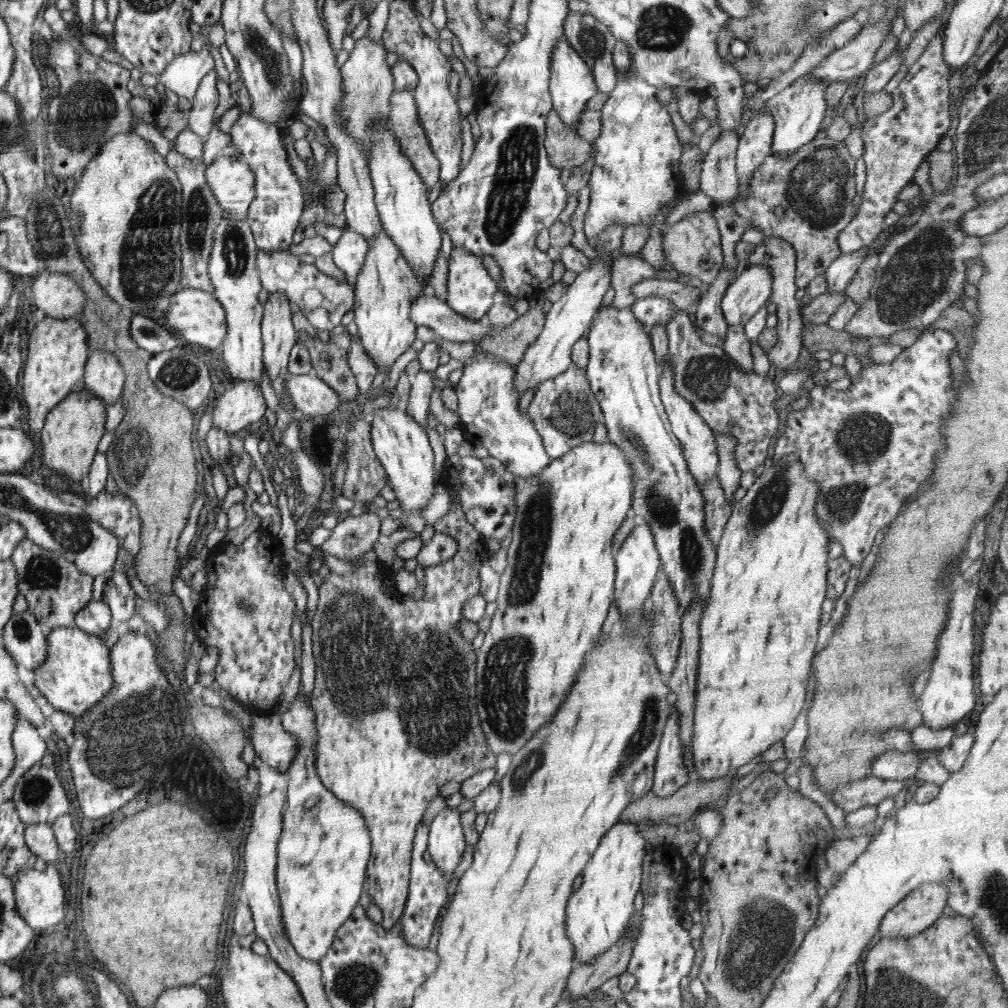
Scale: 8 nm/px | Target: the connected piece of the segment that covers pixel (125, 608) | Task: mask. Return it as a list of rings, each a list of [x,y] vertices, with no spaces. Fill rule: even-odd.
[[[110,571],[94,577],[94,598],[105,602],[111,610],[114,624],[121,629],[134,616],[137,595],[126,573]]]

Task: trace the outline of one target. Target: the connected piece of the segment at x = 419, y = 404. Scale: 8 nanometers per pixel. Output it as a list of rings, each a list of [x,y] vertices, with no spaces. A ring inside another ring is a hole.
[[[421,369],[416,374],[416,380],[411,384],[412,389],[410,390],[406,414],[416,419],[420,426],[426,427],[431,393],[434,390],[434,374]]]

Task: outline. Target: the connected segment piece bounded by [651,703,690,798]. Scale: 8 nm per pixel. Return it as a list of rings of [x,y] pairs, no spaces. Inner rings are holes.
[[[673,706],[663,730],[662,740],[655,762],[655,773],[651,791],[664,798],[674,794],[689,780],[689,773],[683,765],[683,748],[679,739],[679,712]]]

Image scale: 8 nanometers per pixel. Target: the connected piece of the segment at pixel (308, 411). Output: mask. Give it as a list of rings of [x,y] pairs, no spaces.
[[[314,374],[290,376],[285,392],[290,394],[295,410],[300,410],[310,417],[330,415],[332,411],[344,407],[339,395]]]

